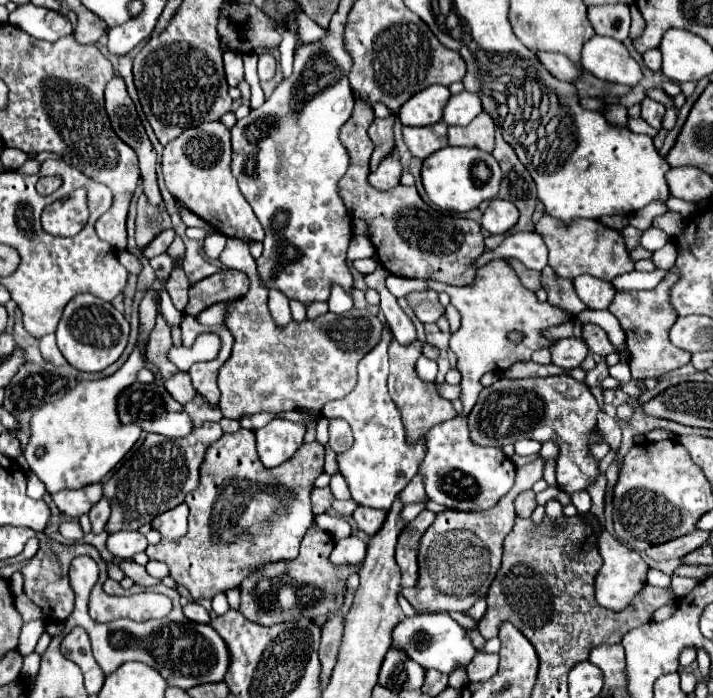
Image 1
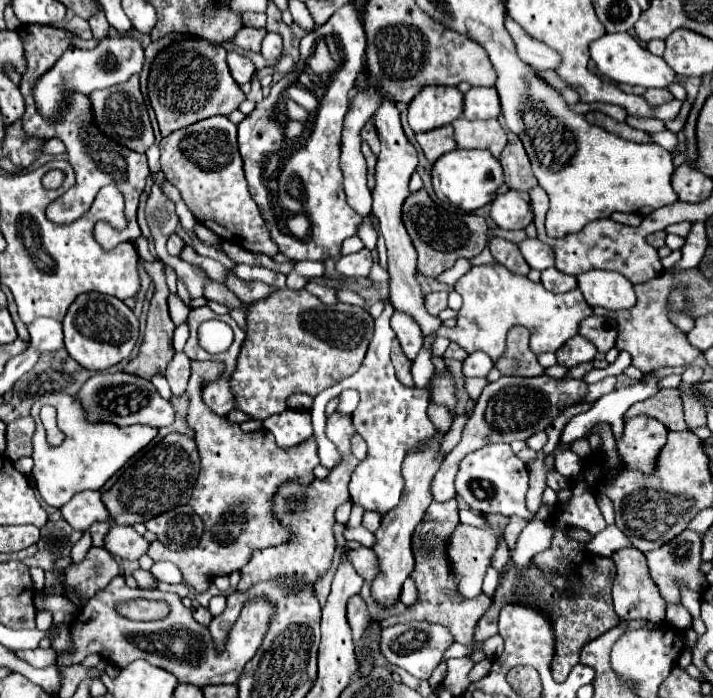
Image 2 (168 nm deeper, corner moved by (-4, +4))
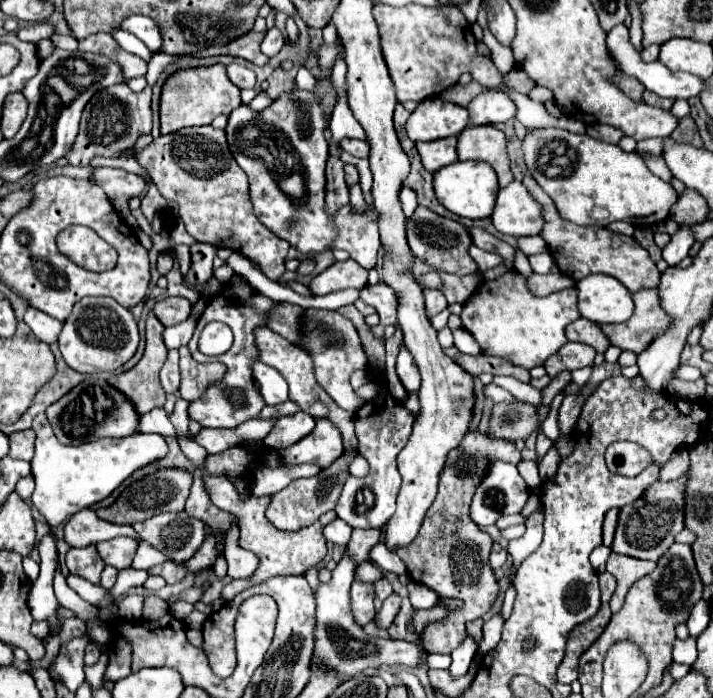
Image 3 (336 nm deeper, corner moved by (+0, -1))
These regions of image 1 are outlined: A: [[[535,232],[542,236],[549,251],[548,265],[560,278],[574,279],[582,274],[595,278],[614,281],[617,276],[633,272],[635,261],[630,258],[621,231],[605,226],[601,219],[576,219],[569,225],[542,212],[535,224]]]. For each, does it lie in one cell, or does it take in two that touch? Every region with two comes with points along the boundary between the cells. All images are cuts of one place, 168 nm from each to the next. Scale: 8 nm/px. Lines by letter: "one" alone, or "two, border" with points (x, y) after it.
A: one

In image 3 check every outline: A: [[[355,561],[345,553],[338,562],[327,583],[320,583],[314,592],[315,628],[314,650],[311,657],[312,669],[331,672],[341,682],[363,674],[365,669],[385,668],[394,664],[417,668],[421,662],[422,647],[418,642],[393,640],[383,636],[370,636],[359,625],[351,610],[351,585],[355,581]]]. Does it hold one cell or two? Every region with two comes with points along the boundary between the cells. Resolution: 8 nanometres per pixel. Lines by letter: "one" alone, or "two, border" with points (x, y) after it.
A: one

